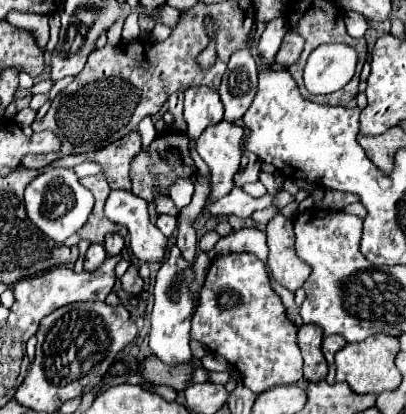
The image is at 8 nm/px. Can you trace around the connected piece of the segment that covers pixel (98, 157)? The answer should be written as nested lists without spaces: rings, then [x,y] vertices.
[[[131,132],[119,142],[113,142],[93,154],[93,162],[103,166],[103,174],[111,186],[111,190],[131,190],[131,162],[141,152],[141,136],[139,132]]]

